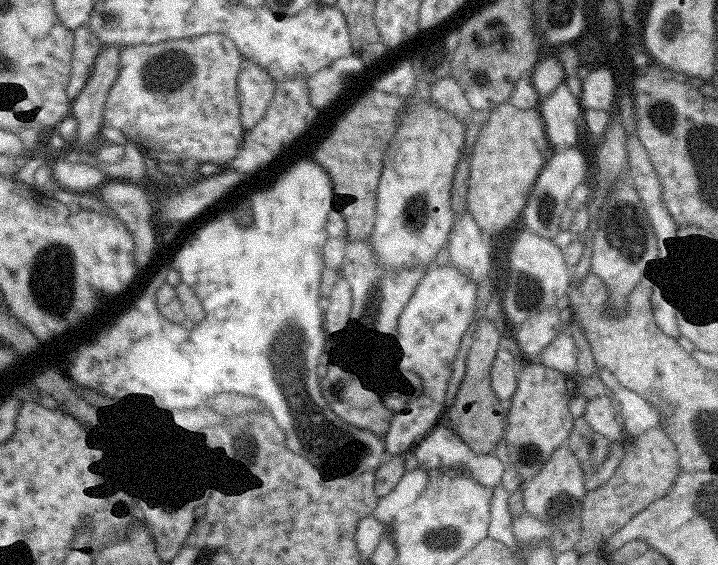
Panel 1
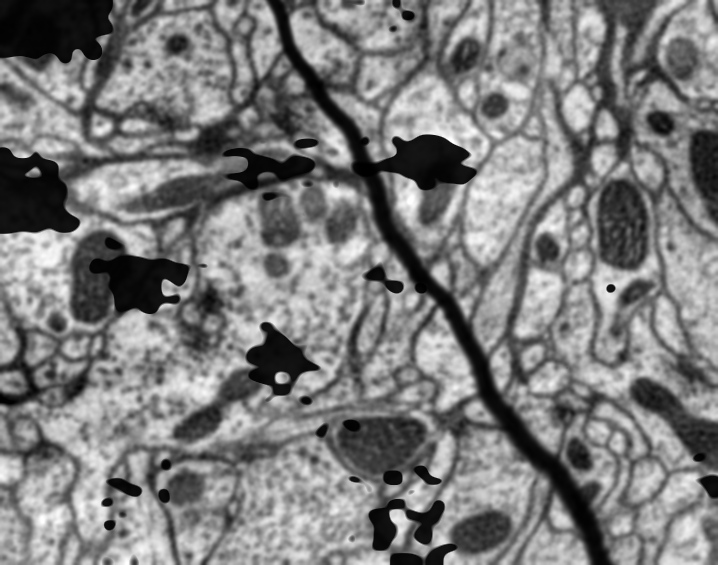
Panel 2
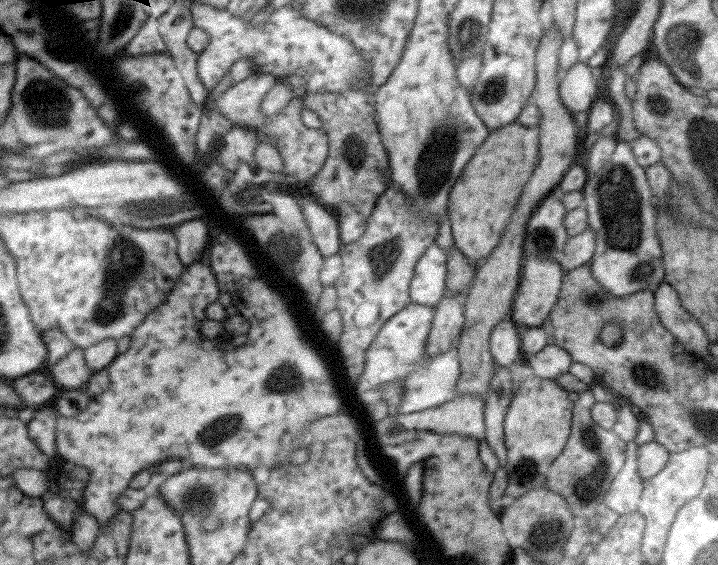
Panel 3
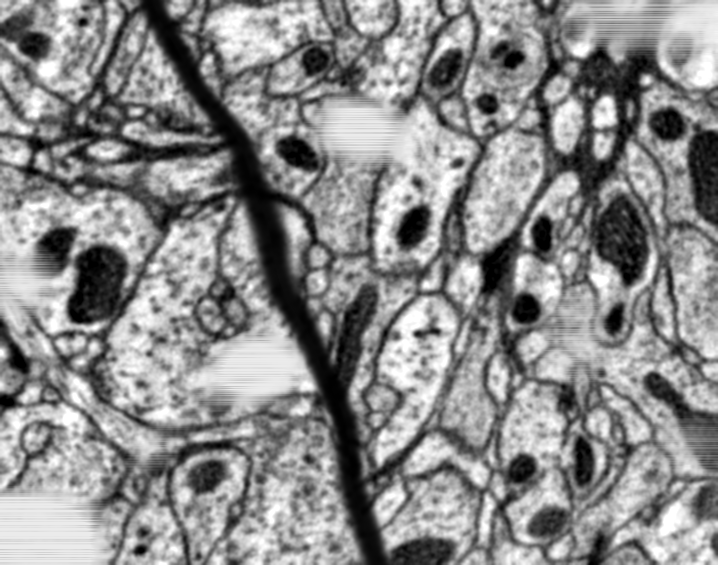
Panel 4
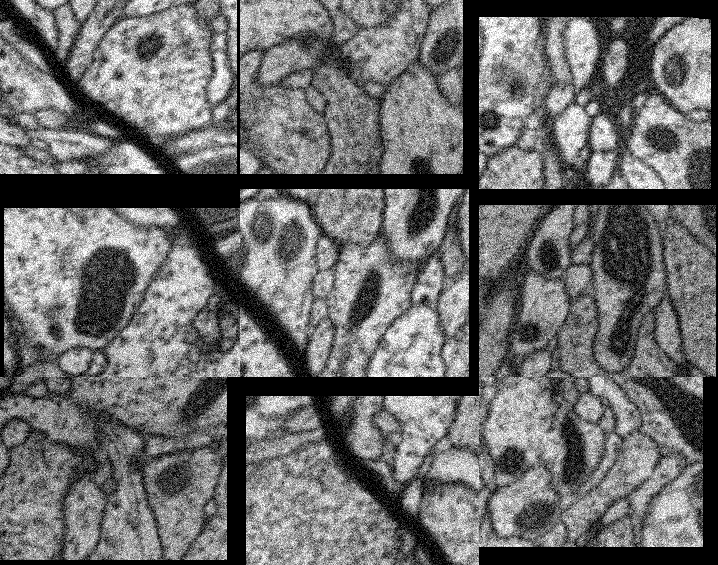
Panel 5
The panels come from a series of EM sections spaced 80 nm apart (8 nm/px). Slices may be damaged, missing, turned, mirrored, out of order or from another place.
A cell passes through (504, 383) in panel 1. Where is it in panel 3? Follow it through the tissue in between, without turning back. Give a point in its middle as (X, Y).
(506, 342)

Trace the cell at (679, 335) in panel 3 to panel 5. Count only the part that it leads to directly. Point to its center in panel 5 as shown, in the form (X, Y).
(667, 334)

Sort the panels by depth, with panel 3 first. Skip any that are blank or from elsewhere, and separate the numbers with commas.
3, 2, 5, 4, 1

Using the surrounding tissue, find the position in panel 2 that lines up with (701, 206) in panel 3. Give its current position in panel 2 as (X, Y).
(706, 220)

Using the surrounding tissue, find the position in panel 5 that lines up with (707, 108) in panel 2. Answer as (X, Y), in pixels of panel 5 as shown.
(706, 121)

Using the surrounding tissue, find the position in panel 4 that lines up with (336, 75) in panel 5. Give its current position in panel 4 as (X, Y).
(340, 93)

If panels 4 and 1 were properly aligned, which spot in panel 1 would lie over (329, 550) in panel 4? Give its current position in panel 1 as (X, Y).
(292, 554)

